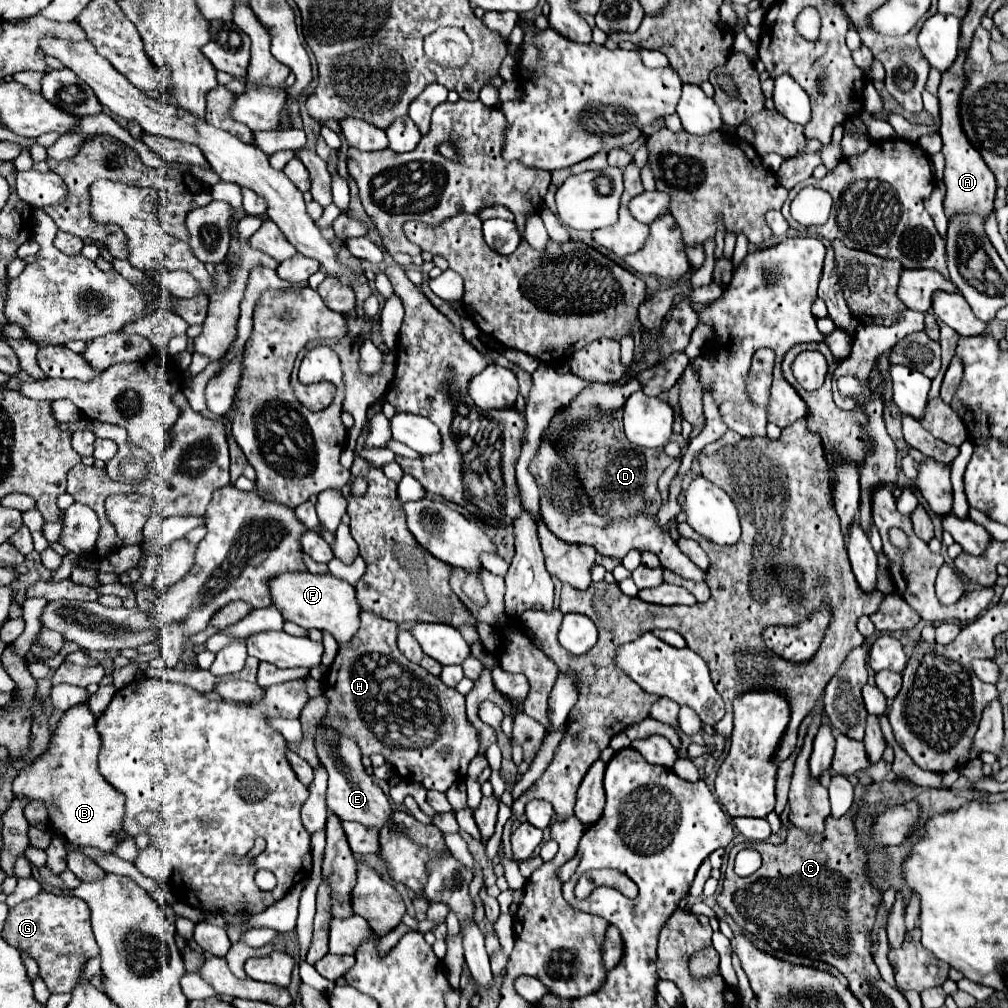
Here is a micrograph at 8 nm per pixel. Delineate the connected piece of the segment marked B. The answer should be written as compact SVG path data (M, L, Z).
M87 702L71 706L57 722L49 748L37 760L27 764L13 780L13 794L27 802L41 800L49 814L49 830L57 830L67 838L67 842L113 852L119 842L113 832L123 828L125 804L123 794L109 786L109 782L99 774L99 748L101 738L95 730L95 716L89 712Z

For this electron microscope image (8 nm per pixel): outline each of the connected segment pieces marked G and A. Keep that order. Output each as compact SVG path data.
M41 892L35 898L17 904L9 910L1 936L7 940L7 944L29 954L37 962L39 976L51 994L71 992L71 986L75 986L75 980L79 980L79 966L83 966L81 958L91 960L99 954L99 946L91 930L91 912L81 898L71 896Z
M959 50L955 62L951 64L951 70L943 72L941 76L941 86L939 86L939 106L941 106L941 140L943 148L941 154L945 156L945 186L947 186L947 196L945 196L945 216L951 218L959 212L977 212L983 218L987 218L993 212L993 198L995 198L995 174L987 170L987 164L983 158L979 158L979 152L967 142L967 134L963 134L963 128L959 126L959 94L963 92L965 86L965 74L963 74L963 62L965 62L967 52Z

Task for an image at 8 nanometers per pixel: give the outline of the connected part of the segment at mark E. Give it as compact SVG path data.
M319 726L317 728L317 756L325 764L329 772L329 788L327 788L327 810L331 814L337 814L339 820L355 820L369 828L381 830L391 814L391 806L383 790L373 782L371 776L365 774L365 768L361 764L361 752L357 744L349 738L339 736L335 730Z

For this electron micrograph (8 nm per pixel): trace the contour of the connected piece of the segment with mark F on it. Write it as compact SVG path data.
M297 572L297 574L281 574L271 580L271 594L273 604L283 610L285 618L311 630L317 628L321 632L329 632L339 644L349 642L355 638L359 630L359 614L361 606L355 594L355 588L335 578L333 574L311 574L311 572Z

